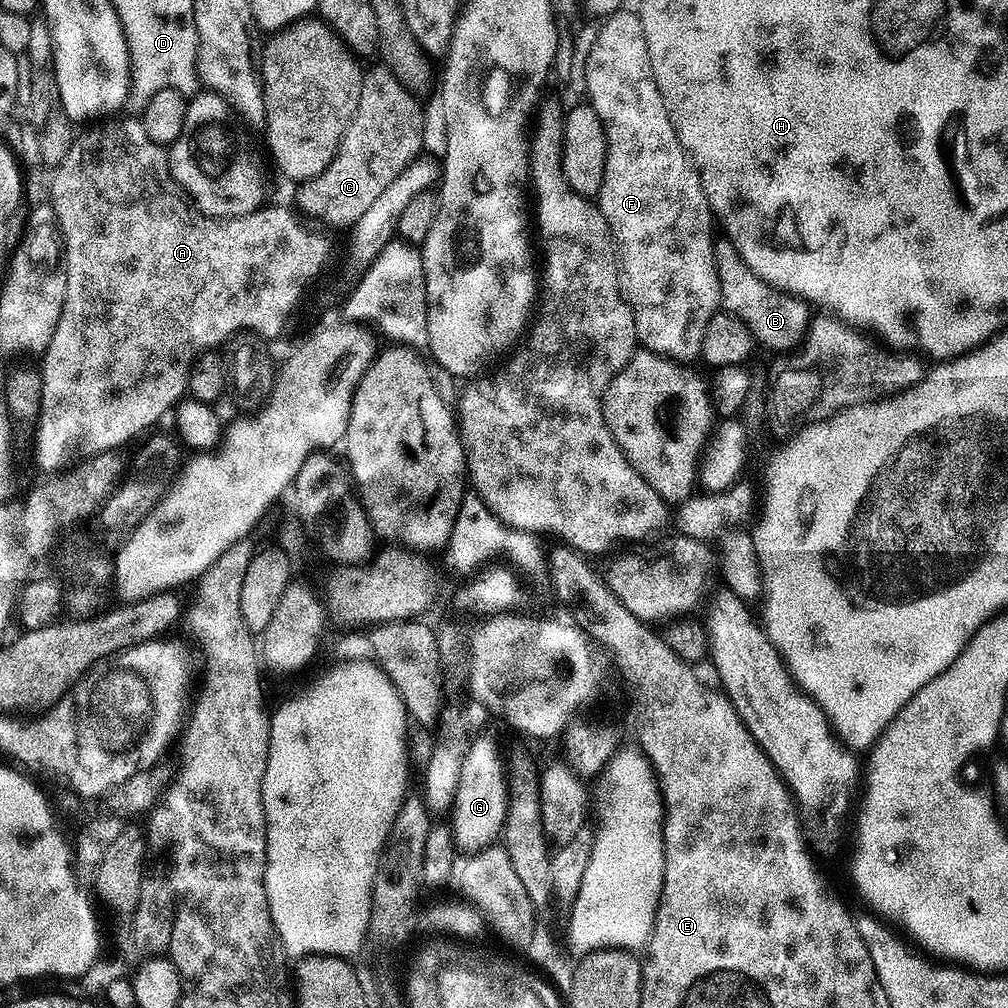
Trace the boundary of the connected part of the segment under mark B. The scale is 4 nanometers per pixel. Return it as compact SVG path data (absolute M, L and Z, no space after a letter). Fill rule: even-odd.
M727 242L717 243L714 250L718 282L720 283L720 303L723 311L737 316L750 330L753 341L772 352L788 354L803 341L810 323L810 308L805 301L797 296L789 296L760 280L746 262ZM809 311L809 312L808 312ZM793 347L793 348L792 348ZM792 348L792 349L791 349Z

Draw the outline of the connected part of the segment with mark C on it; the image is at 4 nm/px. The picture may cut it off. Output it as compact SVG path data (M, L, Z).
M388 68L367 69L362 78L362 94L358 94L358 110L354 110L354 118L350 118L342 134L336 157L322 174L297 187L300 189L296 192L295 207L305 217L308 215L309 221L321 220L332 228L348 230L356 224L378 194L421 153L424 112L416 100L419 99L408 92Z

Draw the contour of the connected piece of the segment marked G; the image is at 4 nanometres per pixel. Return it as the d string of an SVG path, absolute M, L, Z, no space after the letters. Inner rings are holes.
M480 736L463 753L460 761L458 790L450 813L452 843L461 853L473 854L491 848L501 839L507 817L508 783L506 772L495 744Z

